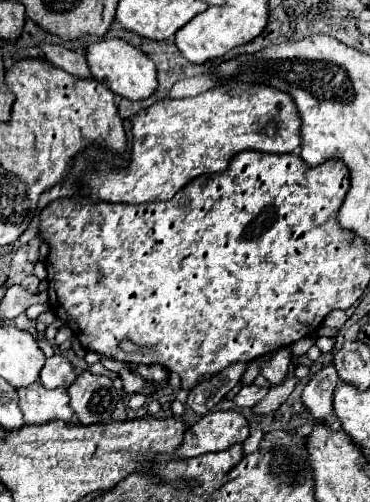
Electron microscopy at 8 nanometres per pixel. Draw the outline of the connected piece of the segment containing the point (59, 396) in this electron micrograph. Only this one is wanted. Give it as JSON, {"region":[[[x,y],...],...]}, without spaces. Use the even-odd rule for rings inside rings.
{"region":[[[35,383],[31,385],[31,389],[21,389],[19,407],[25,417],[25,423],[29,425],[47,423],[53,419],[71,423],[71,417],[73,417],[73,411],[69,407],[69,395],[67,395],[67,389],[63,387],[49,391],[41,383]]]}

